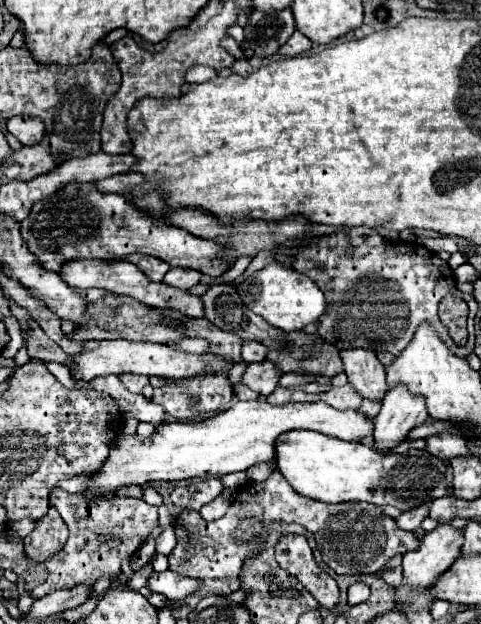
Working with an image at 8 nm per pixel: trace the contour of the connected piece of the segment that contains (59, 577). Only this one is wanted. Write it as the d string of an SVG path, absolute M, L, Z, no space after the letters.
M52 488L50 506L60 512L70 530L70 536L64 548L44 562L48 578L30 592L34 600L62 588L92 588L102 576L110 576L110 588L118 588L122 562L130 560L146 540L150 530L158 526L158 508L146 504L140 498L86 498L86 494L82 492L70 494L62 488Z

